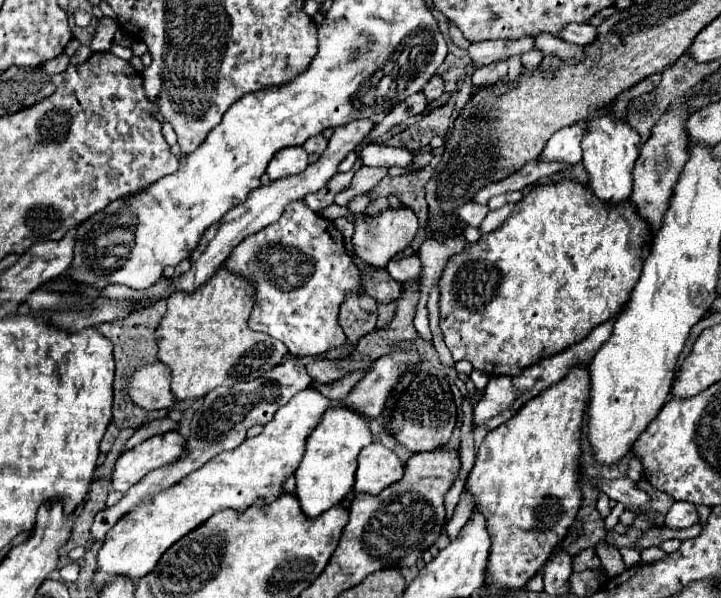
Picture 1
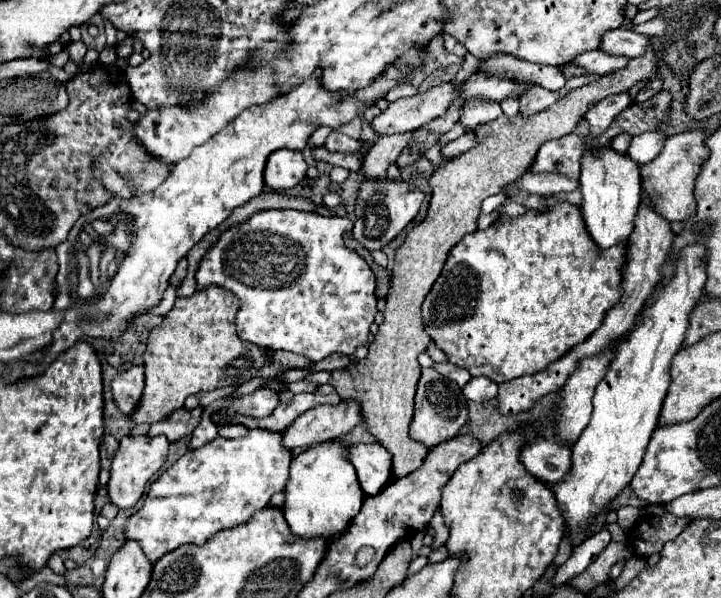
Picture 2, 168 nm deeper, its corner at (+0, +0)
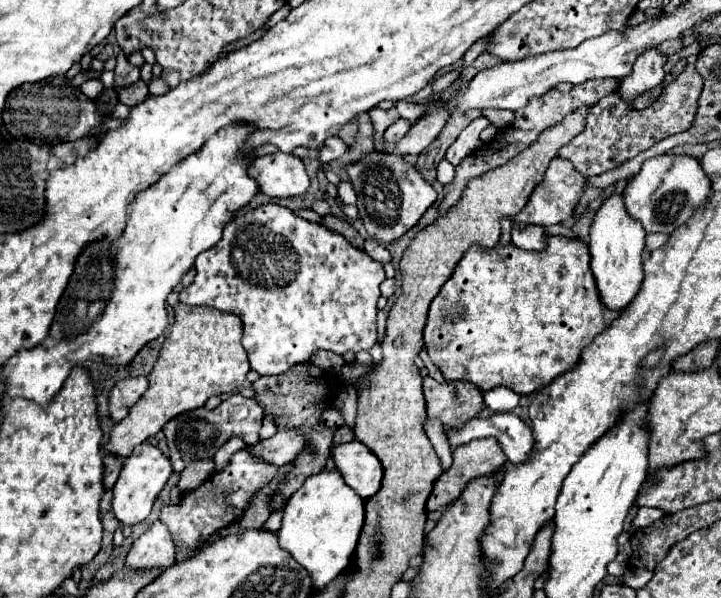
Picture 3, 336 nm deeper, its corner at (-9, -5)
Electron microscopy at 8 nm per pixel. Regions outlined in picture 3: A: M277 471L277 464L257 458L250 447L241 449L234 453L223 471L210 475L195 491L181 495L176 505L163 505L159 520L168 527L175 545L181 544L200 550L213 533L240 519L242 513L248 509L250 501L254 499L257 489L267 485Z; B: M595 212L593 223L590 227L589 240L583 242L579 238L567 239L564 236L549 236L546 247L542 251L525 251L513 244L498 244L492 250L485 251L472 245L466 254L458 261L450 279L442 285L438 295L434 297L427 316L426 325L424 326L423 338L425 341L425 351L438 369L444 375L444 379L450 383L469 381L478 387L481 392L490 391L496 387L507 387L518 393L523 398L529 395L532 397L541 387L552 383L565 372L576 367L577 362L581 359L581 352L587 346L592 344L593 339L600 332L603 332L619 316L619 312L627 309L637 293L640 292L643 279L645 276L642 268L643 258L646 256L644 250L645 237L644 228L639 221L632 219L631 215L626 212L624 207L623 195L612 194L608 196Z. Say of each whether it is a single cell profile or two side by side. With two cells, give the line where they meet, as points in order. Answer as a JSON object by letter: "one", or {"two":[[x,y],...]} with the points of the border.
{"A":"one","B":{"two":[[586,243],[590,257],[589,269],[593,275],[597,295],[603,304],[618,312]]}}

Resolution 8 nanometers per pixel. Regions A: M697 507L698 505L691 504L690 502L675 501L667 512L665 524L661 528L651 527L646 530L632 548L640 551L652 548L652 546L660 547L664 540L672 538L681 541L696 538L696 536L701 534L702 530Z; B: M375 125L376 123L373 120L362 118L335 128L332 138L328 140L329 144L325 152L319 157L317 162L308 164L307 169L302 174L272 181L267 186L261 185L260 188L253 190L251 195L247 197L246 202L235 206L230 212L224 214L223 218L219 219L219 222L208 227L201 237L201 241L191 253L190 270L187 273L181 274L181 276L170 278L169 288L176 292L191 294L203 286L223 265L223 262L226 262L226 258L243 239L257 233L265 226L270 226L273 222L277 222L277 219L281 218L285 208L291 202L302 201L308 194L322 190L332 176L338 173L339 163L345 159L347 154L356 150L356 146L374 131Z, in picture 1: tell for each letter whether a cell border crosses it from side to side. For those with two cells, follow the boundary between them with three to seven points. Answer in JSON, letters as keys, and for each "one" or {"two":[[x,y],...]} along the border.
{"A":{"two":[[699,523],[685,528],[671,528],[666,527],[664,524]]},"B":"one"}

